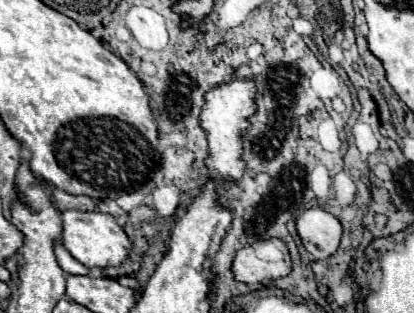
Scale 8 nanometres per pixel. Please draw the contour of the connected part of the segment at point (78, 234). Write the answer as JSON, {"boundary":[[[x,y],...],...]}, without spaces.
{"boundary":[[[66,210],[66,212],[62,212],[62,222],[64,222],[62,244],[78,262],[82,262],[88,268],[120,266],[132,250],[132,238],[124,232],[118,218],[114,218],[110,214],[102,214],[98,210],[94,210],[94,212]]]}

